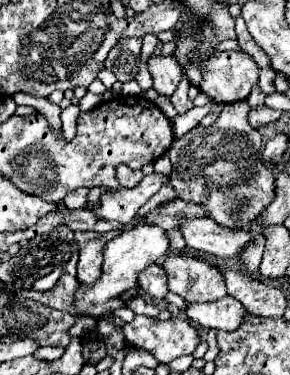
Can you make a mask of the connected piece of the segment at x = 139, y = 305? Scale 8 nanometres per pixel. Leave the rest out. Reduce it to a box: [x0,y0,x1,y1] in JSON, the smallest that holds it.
[126,298,158,316]

